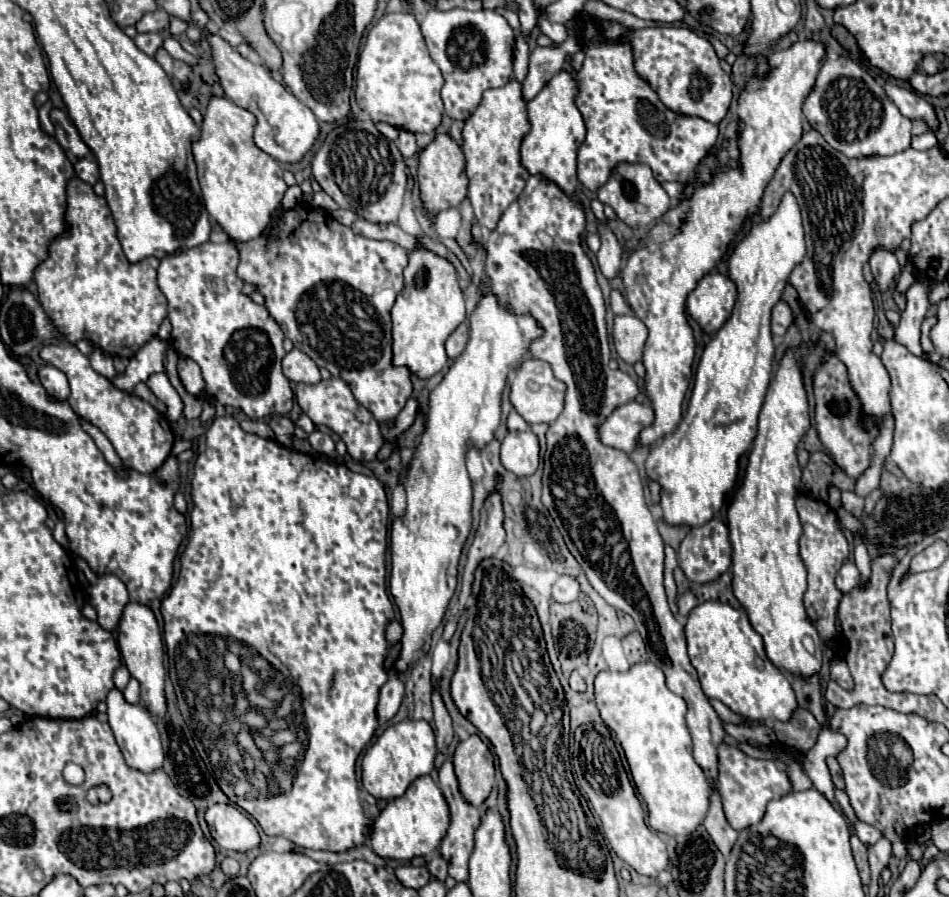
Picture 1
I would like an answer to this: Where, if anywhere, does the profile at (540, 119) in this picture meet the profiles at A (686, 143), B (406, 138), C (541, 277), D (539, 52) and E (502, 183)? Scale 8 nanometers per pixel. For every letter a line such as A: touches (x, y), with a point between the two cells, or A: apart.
A: touches (585, 127)
B: apart
C: touches (554, 182)
D: touches (543, 86)
E: touches (523, 139)

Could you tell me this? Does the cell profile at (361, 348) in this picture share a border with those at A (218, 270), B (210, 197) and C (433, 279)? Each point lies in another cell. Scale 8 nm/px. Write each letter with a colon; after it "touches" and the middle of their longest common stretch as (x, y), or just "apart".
A: touches (274, 319)
B: touches (253, 238)
C: touches (391, 318)

